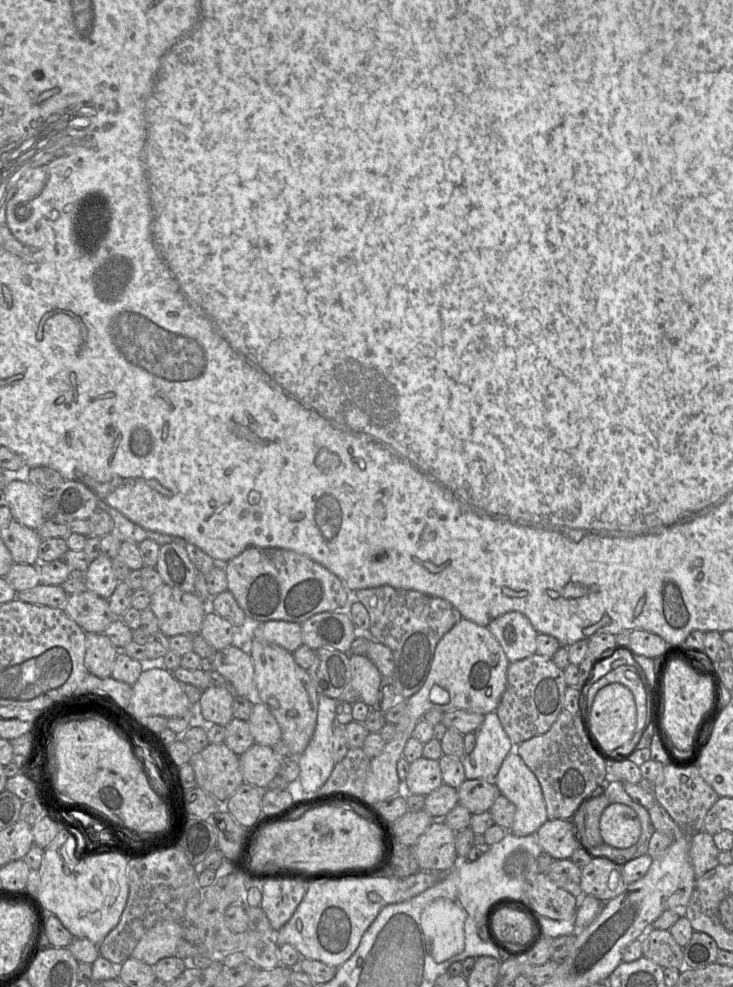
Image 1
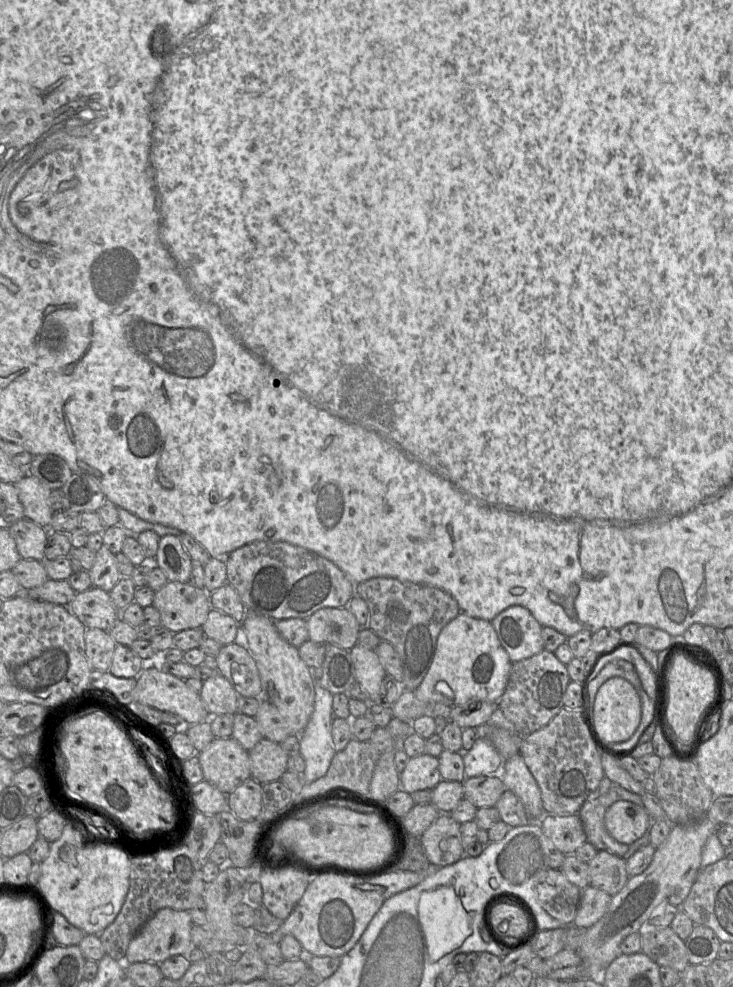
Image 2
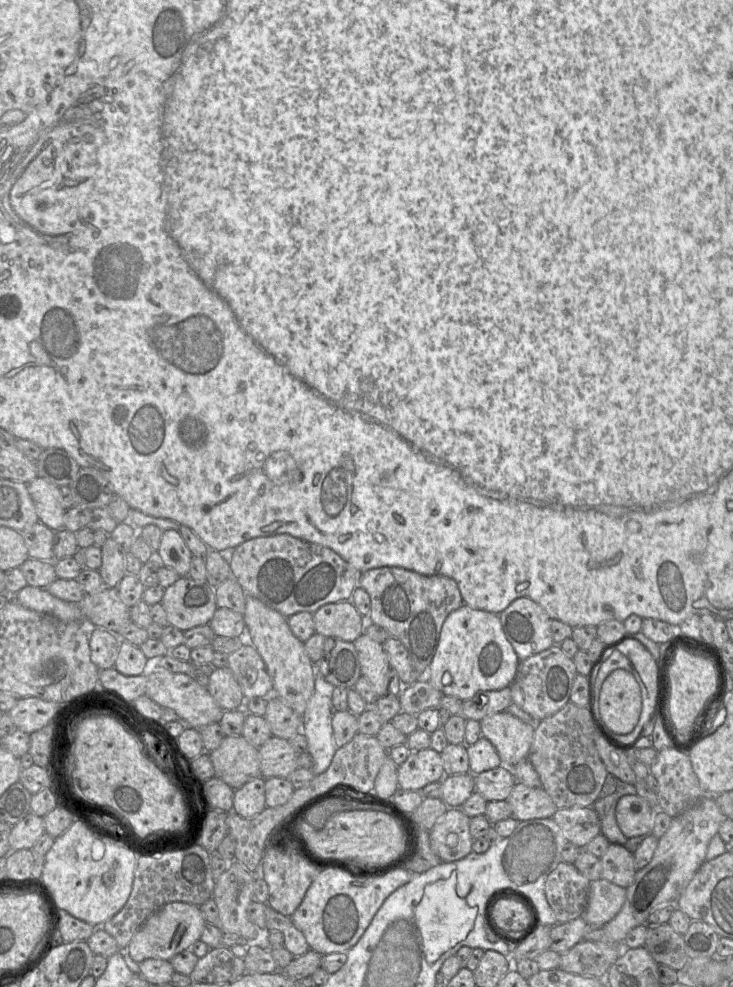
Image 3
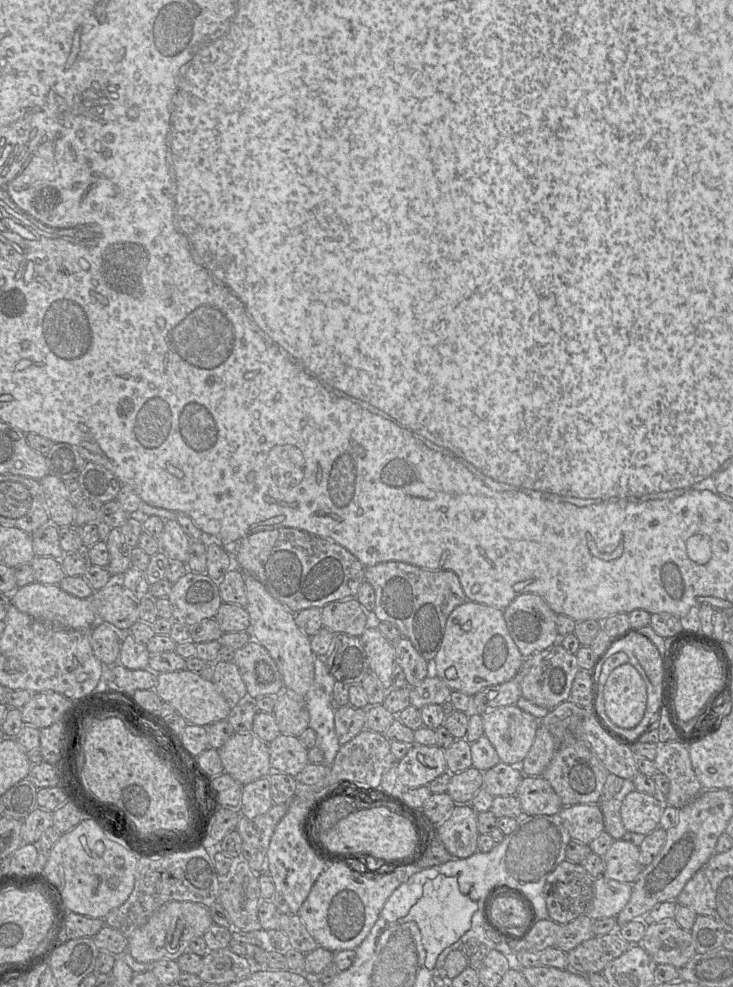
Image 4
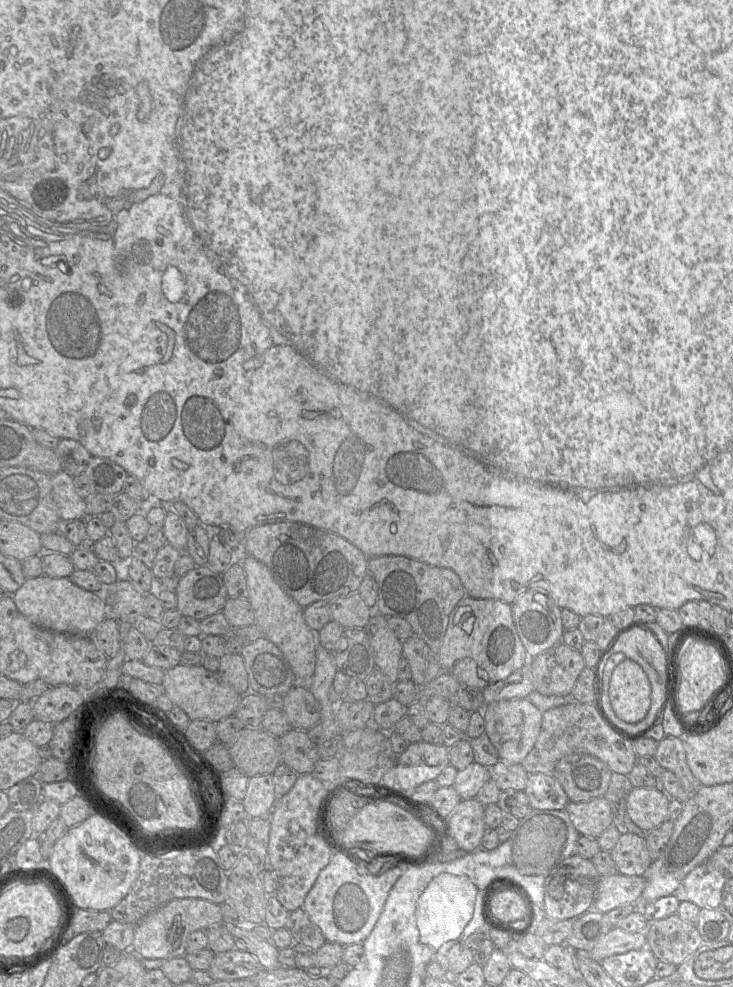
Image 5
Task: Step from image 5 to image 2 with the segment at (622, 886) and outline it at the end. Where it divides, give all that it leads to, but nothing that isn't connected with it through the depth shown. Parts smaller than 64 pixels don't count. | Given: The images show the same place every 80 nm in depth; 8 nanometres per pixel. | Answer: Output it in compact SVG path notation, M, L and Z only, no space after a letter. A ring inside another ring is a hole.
M588 885L582 890L580 903L573 920L577 928L589 928L606 913L612 896L607 892Z

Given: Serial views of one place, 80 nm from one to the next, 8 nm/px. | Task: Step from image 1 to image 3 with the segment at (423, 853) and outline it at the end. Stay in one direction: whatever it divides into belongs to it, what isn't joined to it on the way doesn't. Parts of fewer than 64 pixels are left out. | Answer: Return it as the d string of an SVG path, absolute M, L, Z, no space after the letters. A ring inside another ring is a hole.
M448 808L429 830L431 849L442 862L460 860L472 852L470 819L460 808Z

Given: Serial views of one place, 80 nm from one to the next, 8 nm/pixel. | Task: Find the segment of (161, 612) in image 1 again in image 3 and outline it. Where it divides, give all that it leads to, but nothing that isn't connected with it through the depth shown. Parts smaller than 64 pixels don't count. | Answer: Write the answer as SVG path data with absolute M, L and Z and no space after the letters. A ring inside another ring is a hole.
M188 576L165 588L160 601L169 625L181 631L208 624L217 607L215 587L206 580L196 581Z

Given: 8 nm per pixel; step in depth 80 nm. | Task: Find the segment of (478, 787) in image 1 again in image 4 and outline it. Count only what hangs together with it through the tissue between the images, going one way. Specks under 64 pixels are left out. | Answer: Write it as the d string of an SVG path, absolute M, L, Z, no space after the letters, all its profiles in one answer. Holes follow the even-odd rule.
M500 761L491 769L483 772L483 789L493 797L513 796L524 776L520 767Z

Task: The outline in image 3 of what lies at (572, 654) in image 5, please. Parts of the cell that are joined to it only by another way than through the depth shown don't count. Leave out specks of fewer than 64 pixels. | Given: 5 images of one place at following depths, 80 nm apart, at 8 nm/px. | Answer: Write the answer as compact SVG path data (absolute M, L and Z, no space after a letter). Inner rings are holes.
M559 645L520 661L516 676L509 686L512 703L528 713L534 722L552 716L569 702L573 681L577 674L572 658L564 654Z

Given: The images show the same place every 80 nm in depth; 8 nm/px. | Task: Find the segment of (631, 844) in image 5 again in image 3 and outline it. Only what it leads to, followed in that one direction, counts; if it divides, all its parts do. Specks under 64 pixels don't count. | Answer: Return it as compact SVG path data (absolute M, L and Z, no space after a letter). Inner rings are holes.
M612 843L600 857L601 878L623 888L632 884L637 869L634 855L624 845Z

